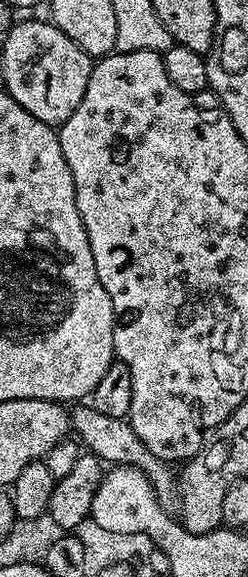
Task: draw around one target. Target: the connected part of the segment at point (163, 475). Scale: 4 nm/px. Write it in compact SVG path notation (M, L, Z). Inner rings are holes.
M76 404L70 410L70 426L85 451L95 454L105 464L138 468L150 480L154 492L160 497L161 506L171 507L171 502L173 505L174 495L178 490L173 467L163 462L158 456L154 456L154 452L150 452L150 448L146 448L146 444L138 440L134 428L127 420L114 416L102 416L102 412L98 412L90 404Z

